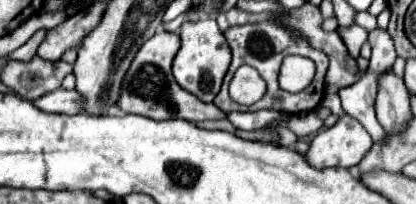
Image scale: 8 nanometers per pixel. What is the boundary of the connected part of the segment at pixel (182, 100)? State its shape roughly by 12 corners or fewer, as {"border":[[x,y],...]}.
{"border":[[156,32],[138,50],[118,106],[154,120],[226,120],[178,86],[180,36]]}

